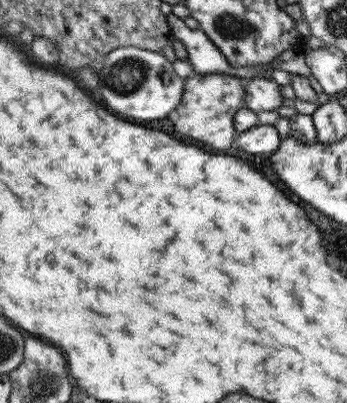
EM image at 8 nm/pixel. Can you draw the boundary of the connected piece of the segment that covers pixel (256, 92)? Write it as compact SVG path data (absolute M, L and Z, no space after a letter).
M269 78L240 79L245 89L244 107L259 113L259 111L278 111L281 107L282 95L278 84Z

